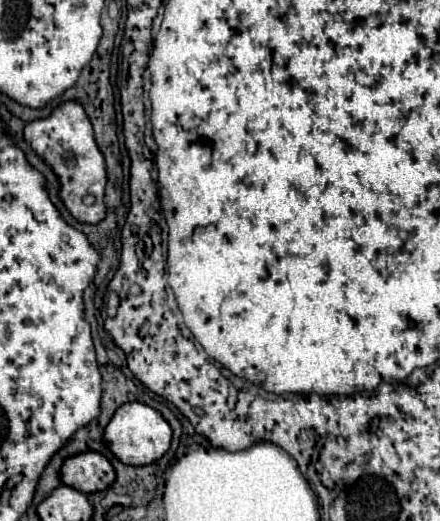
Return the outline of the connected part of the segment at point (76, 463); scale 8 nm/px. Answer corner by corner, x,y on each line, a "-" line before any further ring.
81,453
61,467
61,481
85,495
105,491
115,481
115,469
101,453

